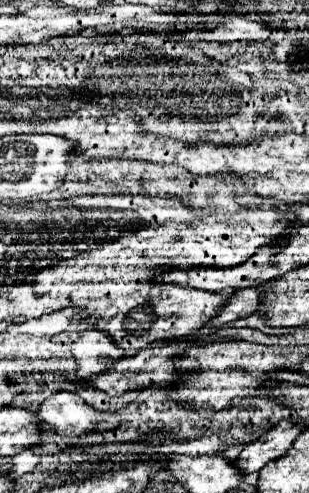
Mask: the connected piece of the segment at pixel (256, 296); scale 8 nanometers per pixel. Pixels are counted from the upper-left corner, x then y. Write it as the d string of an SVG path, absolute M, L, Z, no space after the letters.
M257 286L257 288L245 288L245 290L239 290L233 294L235 298L231 298L225 308L221 308L219 316L215 316L215 320L211 322L211 326L215 328L221 328L237 318L245 318L245 316L251 316L259 310L259 302L263 298L263 288Z

